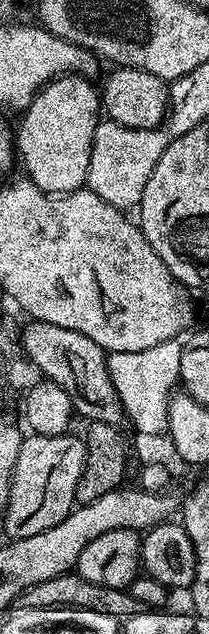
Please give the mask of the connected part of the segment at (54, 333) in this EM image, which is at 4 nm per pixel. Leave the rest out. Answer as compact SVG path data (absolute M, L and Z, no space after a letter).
M31 320L29 324L30 326L27 327L26 325L21 330L25 360L30 360L42 372L40 374L45 380L54 381L57 387L62 387L67 392L73 408L78 411L82 409L87 422L99 421L100 423L121 426L124 421L124 414L120 399L116 395L116 387L112 383L108 371L108 363L106 362L108 354L106 350L101 349L96 343L92 343L92 339L88 339L88 335L80 335L80 331L68 331L68 327L56 327L52 323L36 320Z

